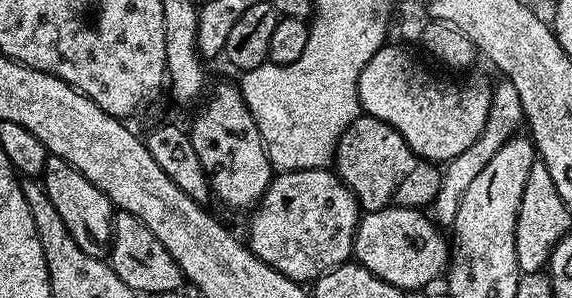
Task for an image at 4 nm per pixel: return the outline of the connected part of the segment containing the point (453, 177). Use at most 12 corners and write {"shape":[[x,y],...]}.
{"shape":[[492,87],[489,118],[469,150],[446,161],[433,201],[454,225],[461,194],[524,127],[521,94]]}

